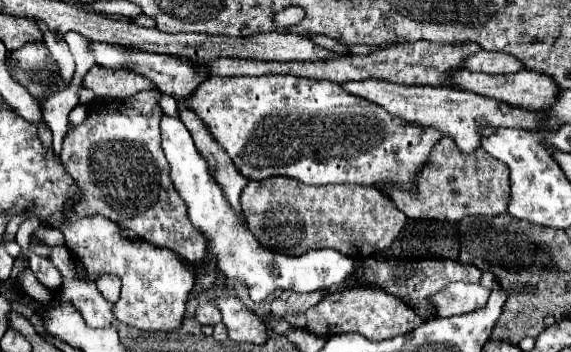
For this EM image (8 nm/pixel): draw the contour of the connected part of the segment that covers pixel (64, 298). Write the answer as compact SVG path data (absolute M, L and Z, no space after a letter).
M34 237L34 245L50 249L48 259L62 275L62 285L58 287L58 291L54 291L54 299L58 303L70 303L76 311L80 311L82 319L92 329L110 327L114 323L114 313L112 313L114 305L100 295L94 281L76 277L76 267L70 251L66 251L64 245L54 245L54 247L44 245L38 237Z

